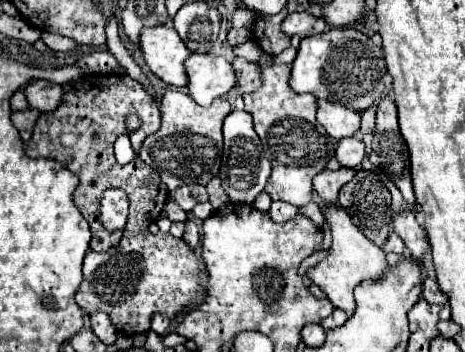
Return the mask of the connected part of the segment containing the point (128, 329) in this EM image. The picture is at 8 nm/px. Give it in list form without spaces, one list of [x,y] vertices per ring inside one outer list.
[[[124,231],[118,247],[110,251],[88,251],[84,257],[84,281],[76,293],[76,303],[88,311],[104,311],[118,333],[148,333],[152,317],[162,313],[174,319],[184,307],[196,301],[200,287],[200,267],[194,249],[170,233]]]

